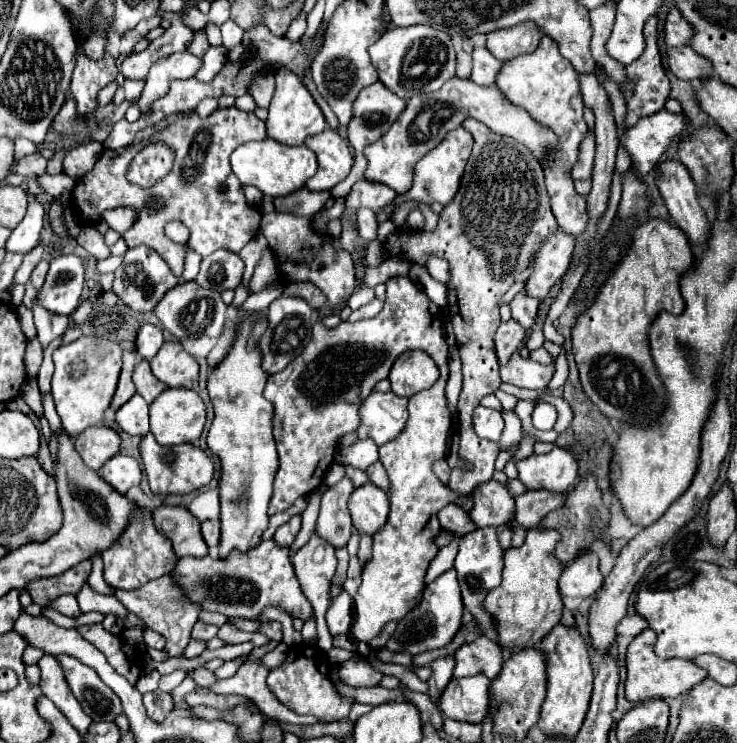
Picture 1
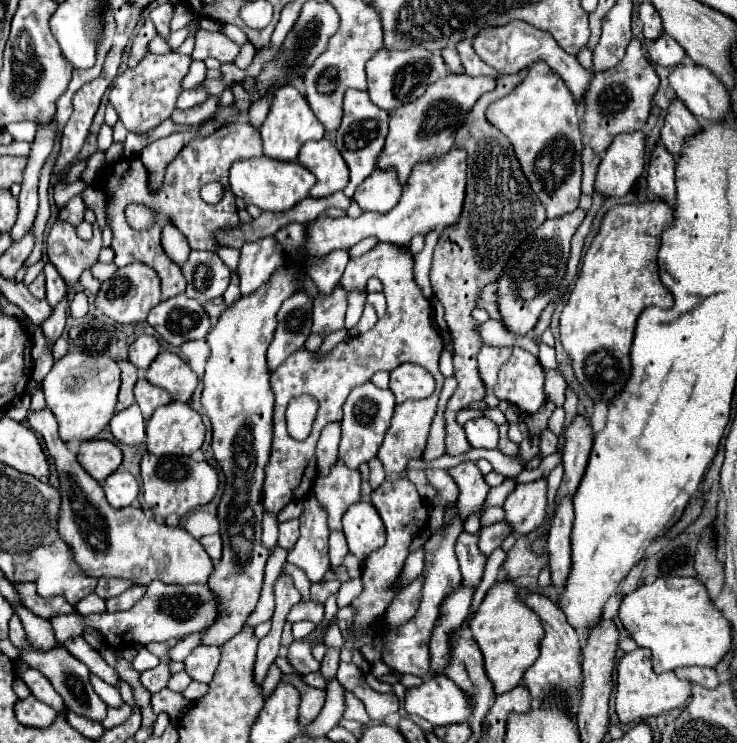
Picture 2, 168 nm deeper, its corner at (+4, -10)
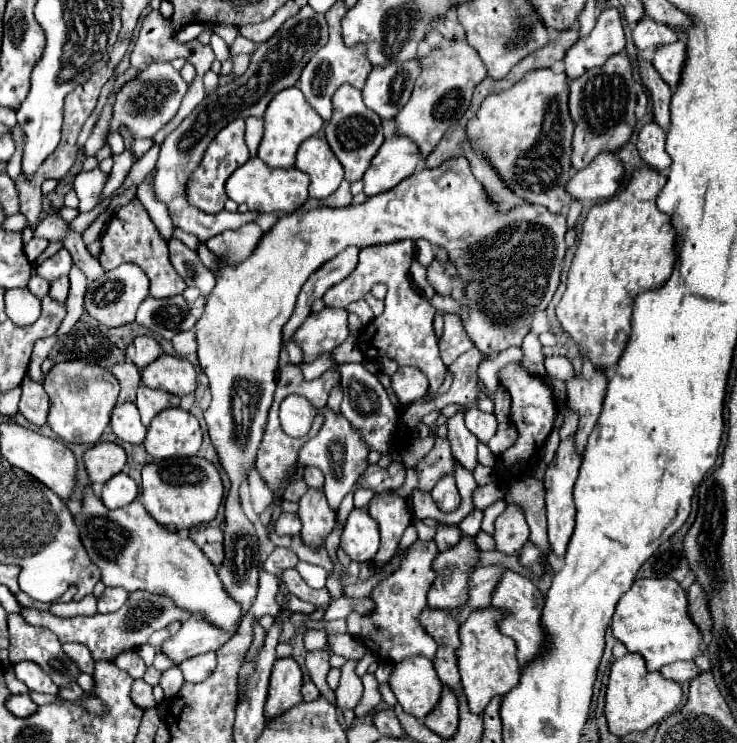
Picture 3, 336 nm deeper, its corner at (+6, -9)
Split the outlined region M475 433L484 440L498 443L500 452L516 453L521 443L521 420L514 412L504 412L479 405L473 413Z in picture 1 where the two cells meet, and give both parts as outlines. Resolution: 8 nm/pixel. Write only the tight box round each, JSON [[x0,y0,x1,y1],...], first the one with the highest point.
[[472,405,505,443],[498,412,523,453]]

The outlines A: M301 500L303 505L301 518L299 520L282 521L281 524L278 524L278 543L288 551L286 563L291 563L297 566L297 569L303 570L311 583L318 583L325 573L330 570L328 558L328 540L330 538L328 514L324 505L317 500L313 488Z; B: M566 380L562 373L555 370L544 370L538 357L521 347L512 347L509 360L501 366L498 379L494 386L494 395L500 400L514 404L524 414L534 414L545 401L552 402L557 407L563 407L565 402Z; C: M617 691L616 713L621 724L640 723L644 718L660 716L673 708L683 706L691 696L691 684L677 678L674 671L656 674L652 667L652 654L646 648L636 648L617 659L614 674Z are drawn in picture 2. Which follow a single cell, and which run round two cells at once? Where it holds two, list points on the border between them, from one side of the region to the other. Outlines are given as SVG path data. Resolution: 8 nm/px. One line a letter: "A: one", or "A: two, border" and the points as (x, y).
A: two, border (299, 520), (299, 534), (295, 543), (288, 551)
B: two, border (544, 370), (543, 388), (546, 399)
C: one

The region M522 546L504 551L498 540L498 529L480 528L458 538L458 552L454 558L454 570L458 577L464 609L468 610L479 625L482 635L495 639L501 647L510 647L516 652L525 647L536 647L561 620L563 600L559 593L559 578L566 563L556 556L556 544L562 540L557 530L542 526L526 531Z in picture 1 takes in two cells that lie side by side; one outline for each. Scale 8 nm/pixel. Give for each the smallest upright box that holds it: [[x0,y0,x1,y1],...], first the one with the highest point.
[[484,526,566,653],[454,528,504,638]]

